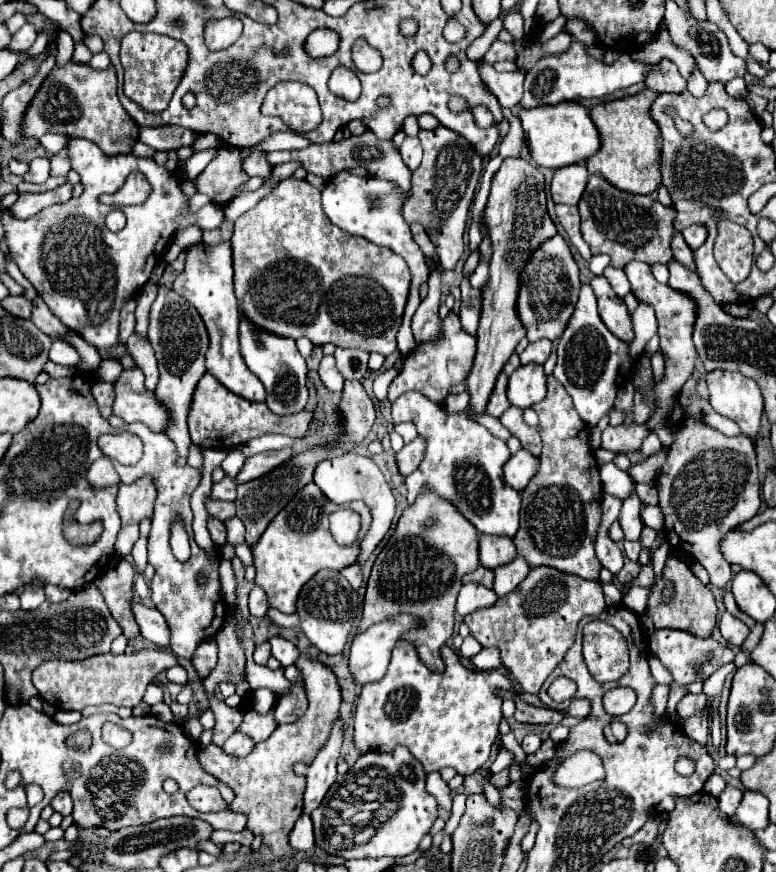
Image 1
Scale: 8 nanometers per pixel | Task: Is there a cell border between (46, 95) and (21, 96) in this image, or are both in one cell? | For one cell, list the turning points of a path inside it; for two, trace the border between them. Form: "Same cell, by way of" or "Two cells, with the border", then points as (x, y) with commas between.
Two cells, with the border (24, 139), (20, 131), (22, 117), (28, 108), (29, 102), (36, 96), (37, 90), (39, 90), (41, 84), (55, 67), (56, 63)

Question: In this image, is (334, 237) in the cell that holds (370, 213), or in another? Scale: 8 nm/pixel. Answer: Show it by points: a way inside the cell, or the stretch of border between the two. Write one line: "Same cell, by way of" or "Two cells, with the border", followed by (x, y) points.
Two cells, with the border (322, 198), (323, 212), (325, 212), (327, 218), (335, 226), (344, 230), (347, 234), (366, 238), (369, 242), (377, 244), (377, 246), (390, 248)

